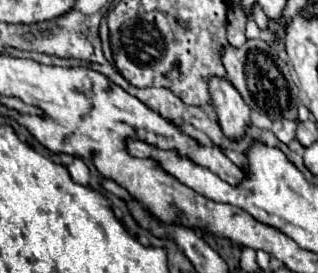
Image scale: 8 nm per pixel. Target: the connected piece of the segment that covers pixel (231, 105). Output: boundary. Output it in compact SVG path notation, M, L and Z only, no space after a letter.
M219 76L209 78L209 94L223 134L231 140L241 138L249 126L249 106L243 102L241 94L233 88L233 84L229 84L227 78Z

